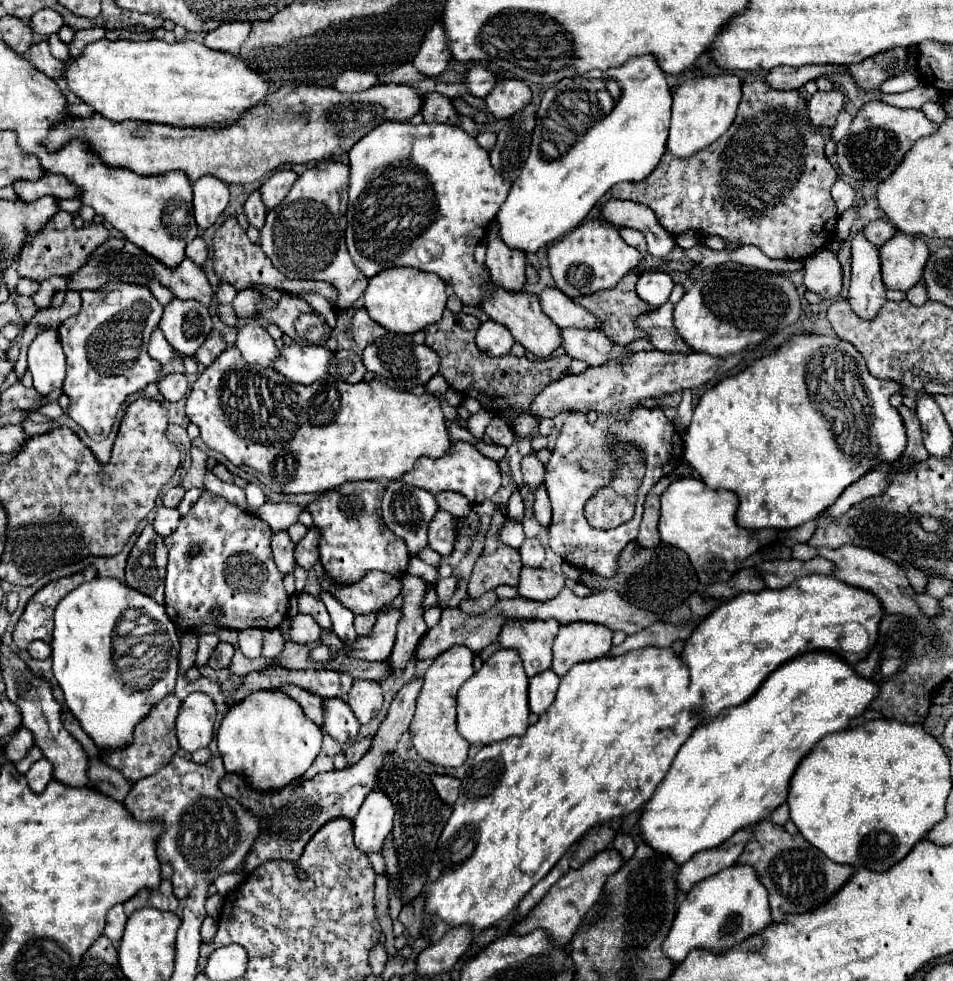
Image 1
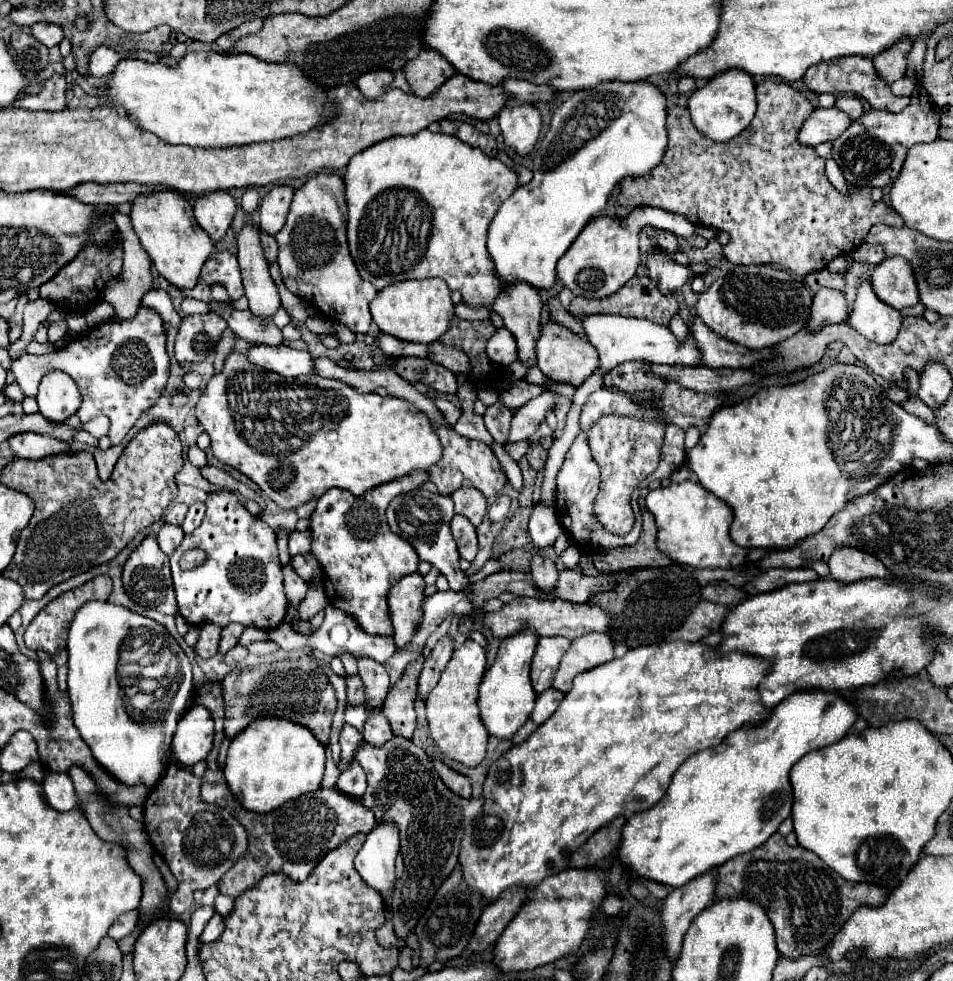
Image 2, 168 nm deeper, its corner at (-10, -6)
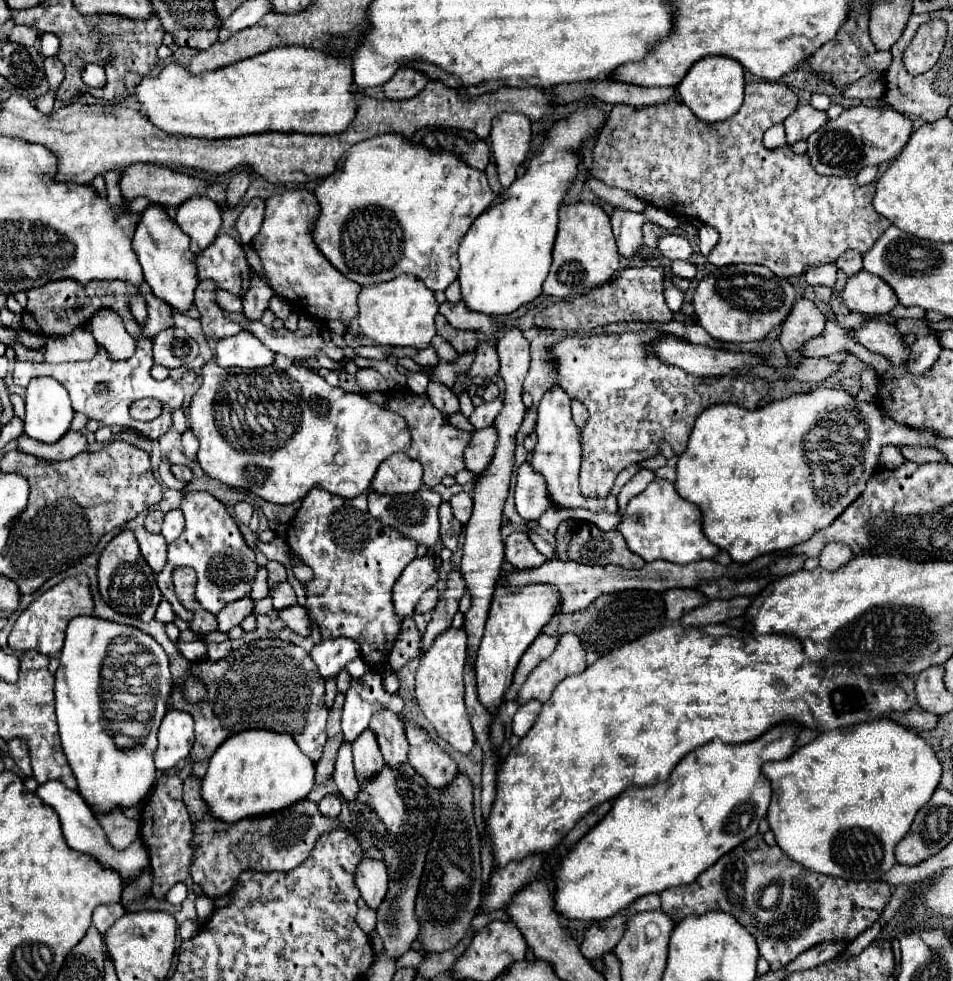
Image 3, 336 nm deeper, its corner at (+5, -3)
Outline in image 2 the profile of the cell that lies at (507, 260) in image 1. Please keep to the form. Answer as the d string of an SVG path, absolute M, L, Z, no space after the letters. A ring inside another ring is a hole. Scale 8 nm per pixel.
M514 282L504 286L494 302L494 312L500 314L504 326L516 336L518 358L526 364L536 364L534 344L540 334L540 290L528 286L528 282Z

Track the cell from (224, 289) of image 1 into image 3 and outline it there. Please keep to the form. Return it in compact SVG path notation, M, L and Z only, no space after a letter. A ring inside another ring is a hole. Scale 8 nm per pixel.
M217 235L217 239L197 255L199 279L213 279L223 291L245 297L251 287L251 269L245 259L241 243L231 235Z

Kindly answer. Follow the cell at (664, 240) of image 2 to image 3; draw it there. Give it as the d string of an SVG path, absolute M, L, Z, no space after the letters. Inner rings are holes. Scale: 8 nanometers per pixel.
M667 235L667 237L659 239L659 251L661 251L661 255L669 257L671 261L691 259L691 255L693 255L691 243L685 237L677 237L677 235Z

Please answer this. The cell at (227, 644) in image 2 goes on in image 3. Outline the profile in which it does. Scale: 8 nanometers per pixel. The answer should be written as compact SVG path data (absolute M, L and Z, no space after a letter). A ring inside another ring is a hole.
M247 595L245 599L239 599L237 603L229 603L229 607L223 607L223 611L217 615L219 631L227 633L231 627L241 625L241 621L253 613L253 599Z

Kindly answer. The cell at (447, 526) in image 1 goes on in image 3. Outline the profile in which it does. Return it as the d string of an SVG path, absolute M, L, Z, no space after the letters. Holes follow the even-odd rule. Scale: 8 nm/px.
M443 501L441 507L439 507L439 521L441 521L441 539L443 539L443 545L449 547L451 551L455 551L457 545L459 545L459 535L463 531L463 525L453 517L451 505L447 501Z

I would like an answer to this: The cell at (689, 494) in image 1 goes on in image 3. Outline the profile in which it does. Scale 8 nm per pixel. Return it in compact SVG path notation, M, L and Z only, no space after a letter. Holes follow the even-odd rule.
M655 479L649 483L649 487L633 497L625 511L617 511L621 517L617 531L625 537L627 547L643 557L647 563L649 561L671 561L671 563L691 563L691 561L701 561L701 559L713 559L717 555L717 547L703 535L701 529L701 513L699 509L681 499L673 487L671 481L667 479Z

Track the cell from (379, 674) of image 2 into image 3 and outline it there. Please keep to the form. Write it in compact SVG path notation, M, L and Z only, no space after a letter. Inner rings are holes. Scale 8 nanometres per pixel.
M365 673L361 679L353 679L343 707L343 741L353 743L353 739L367 729L371 715L379 709L391 709L397 715L403 715L405 701L401 695L385 693L377 673Z

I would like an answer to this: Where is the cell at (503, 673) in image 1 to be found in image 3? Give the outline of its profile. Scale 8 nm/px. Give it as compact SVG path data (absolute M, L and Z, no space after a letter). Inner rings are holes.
M501 573L489 617L485 623L485 633L477 651L475 661L475 677L477 677L477 695L485 709L499 709L503 705L503 693L509 689L513 681L515 667L525 653L525 649L535 641L535 637L543 631L543 627L549 623L549 619L559 613L559 591L553 589L549 583L529 583L517 591L509 591L503 585L505 573Z

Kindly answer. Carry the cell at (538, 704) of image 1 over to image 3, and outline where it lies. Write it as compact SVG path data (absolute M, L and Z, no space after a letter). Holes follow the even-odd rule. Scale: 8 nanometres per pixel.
M529 701L529 703L525 703L525 705L521 705L519 707L519 711L515 713L515 717L513 717L513 733L517 735L517 737L525 737L527 735L527 731L533 727L533 723L537 721L537 715L539 715L539 711L541 711L541 703L539 701Z

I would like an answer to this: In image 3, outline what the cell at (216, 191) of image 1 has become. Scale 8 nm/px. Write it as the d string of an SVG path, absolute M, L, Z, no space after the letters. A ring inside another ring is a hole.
M193 197L177 207L175 221L191 237L191 251L199 255L219 233L221 209L207 197Z

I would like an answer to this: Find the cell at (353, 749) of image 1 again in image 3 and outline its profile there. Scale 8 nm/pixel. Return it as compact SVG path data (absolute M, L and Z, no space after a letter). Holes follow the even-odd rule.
M327 795L321 803L319 803L319 811L325 817L337 817L341 813L341 799L335 795Z

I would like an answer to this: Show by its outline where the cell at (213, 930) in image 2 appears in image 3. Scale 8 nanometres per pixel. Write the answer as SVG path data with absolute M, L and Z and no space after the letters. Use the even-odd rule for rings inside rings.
M199 895L197 897L196 910L197 910L197 923L205 923L211 915L213 915L213 905L211 905L211 901L209 899L205 899L203 895Z

